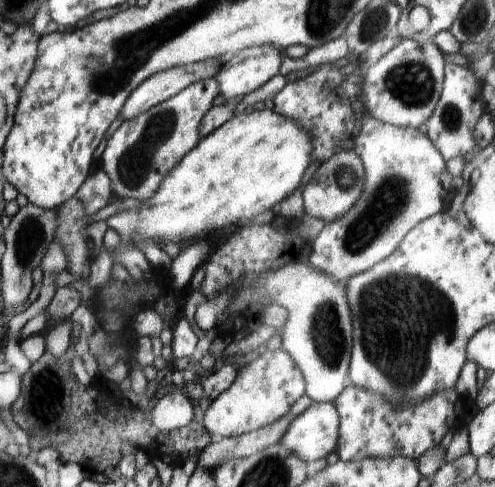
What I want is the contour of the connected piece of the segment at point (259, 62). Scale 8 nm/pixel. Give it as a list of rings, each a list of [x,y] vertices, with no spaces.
[[[275,45],[250,47],[237,52],[220,66],[215,79],[224,98],[246,96],[266,84],[279,73],[282,62],[281,48]]]

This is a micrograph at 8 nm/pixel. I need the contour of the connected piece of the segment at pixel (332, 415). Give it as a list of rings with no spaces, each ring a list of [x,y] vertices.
[[[312,403],[302,414],[299,414],[282,435],[278,443],[288,450],[297,453],[304,460],[325,460],[327,456],[337,450],[339,444],[339,427],[342,425],[339,411],[335,403]]]

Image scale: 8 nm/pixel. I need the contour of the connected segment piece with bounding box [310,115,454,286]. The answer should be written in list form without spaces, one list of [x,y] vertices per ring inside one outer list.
[[[367,116],[367,123],[355,140],[355,148],[363,161],[366,176],[360,198],[341,219],[323,225],[311,248],[310,263],[324,272],[338,285],[346,285],[348,279],[387,259],[399,248],[408,232],[444,208],[444,198],[454,193],[452,178],[446,170],[446,162],[435,143],[419,129],[399,126]]]

